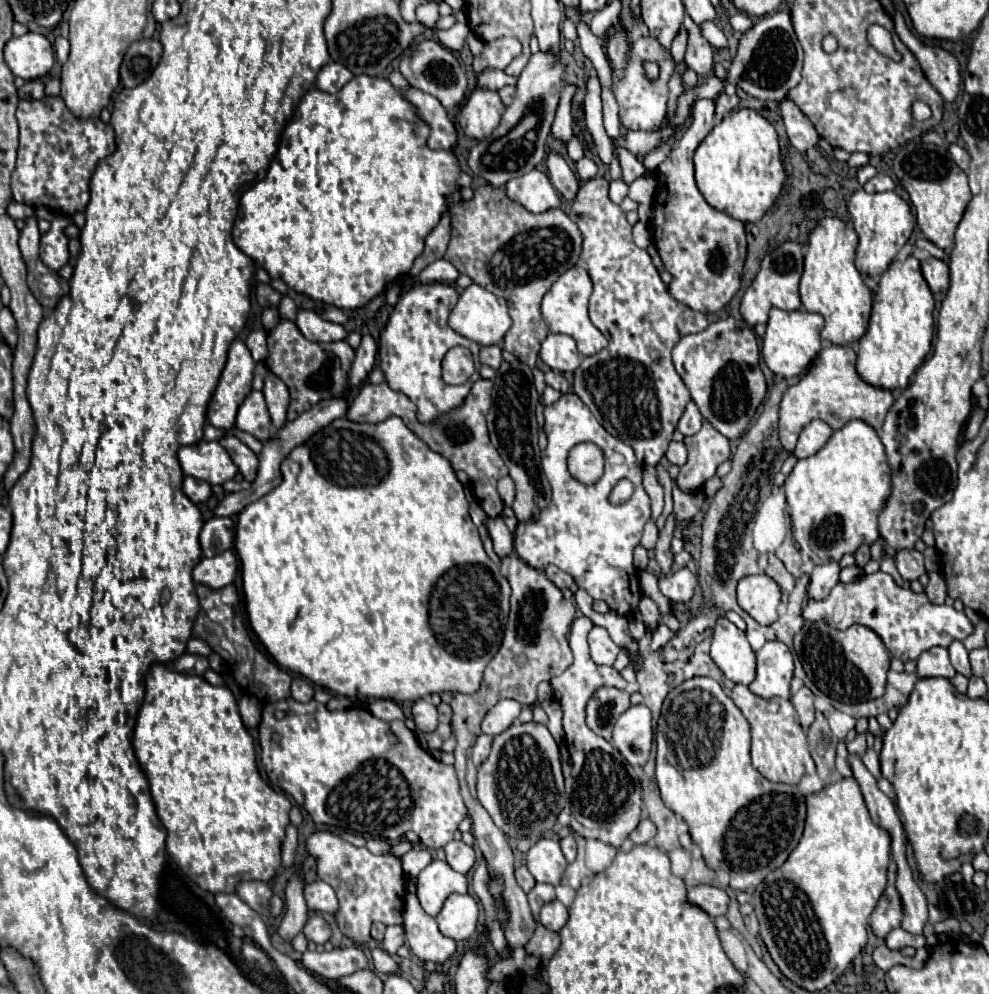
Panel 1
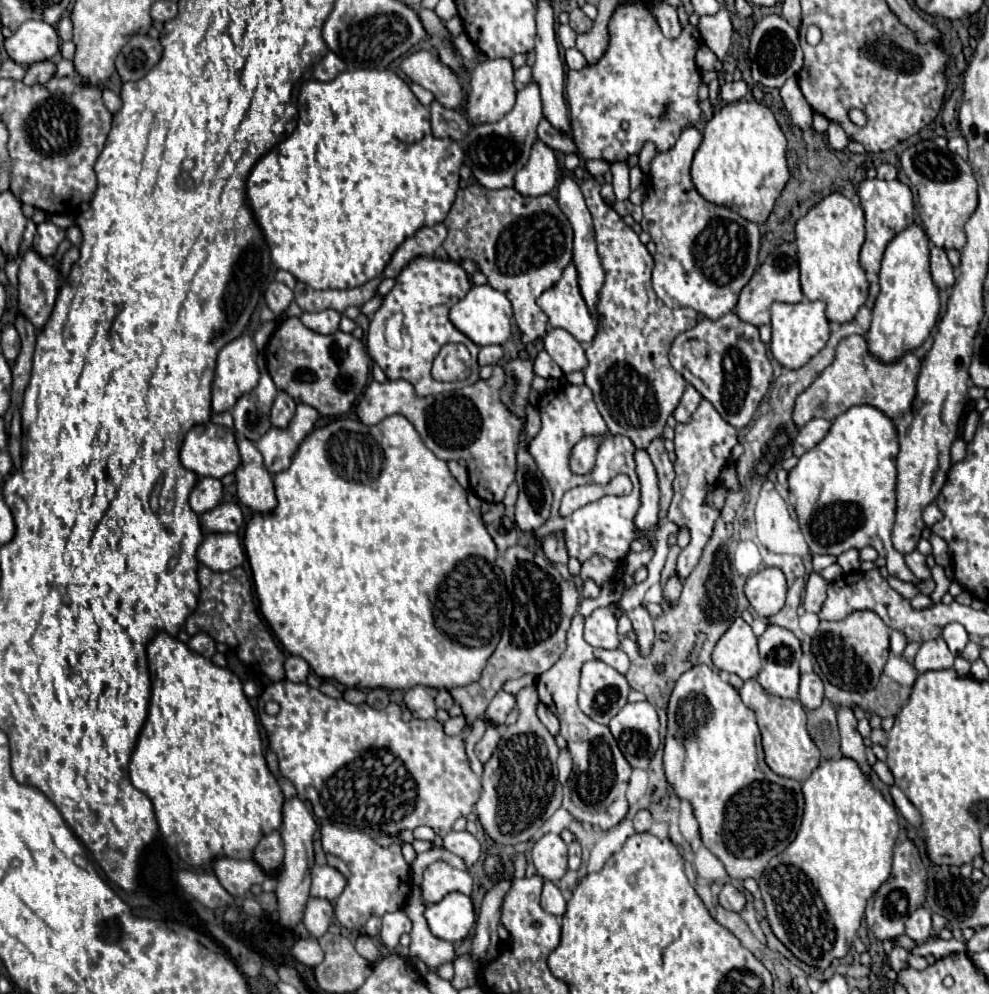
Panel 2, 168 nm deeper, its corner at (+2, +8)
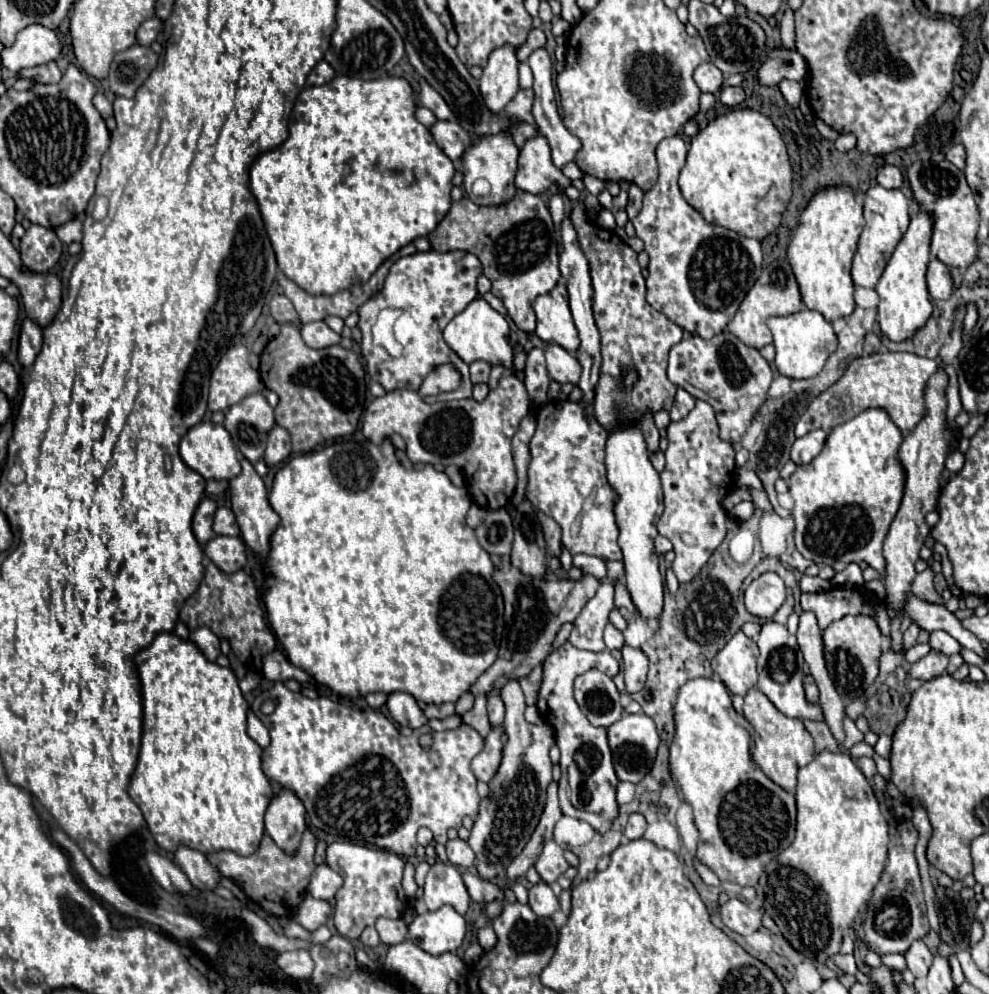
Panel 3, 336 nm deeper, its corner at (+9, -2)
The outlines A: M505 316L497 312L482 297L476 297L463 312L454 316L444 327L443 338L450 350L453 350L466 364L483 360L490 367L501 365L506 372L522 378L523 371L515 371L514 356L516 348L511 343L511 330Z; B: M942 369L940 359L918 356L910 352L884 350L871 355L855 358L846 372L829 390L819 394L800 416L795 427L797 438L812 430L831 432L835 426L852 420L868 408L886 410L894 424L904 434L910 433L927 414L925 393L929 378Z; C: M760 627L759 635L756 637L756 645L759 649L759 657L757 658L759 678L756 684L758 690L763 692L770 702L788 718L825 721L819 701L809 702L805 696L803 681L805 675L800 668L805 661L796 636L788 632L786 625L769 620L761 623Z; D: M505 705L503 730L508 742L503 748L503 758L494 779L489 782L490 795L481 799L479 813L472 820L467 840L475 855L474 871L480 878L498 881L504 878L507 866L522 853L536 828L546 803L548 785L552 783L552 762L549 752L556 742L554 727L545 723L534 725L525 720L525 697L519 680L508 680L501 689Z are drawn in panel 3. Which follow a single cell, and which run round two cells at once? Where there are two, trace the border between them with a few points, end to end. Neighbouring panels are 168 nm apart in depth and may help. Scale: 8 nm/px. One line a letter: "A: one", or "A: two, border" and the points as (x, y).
A: one
B: one
C: one
D: one

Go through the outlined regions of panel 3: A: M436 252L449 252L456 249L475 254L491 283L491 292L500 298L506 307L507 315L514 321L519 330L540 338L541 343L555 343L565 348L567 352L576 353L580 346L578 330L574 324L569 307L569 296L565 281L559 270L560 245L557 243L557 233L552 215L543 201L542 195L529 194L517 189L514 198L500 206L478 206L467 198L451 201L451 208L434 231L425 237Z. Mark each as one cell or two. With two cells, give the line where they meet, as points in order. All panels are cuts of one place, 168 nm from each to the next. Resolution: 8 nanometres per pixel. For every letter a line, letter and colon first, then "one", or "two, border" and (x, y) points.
A: two, border (561, 277), (546, 293), (542, 293), (531, 303), (531, 308), (536, 318), (532, 334)

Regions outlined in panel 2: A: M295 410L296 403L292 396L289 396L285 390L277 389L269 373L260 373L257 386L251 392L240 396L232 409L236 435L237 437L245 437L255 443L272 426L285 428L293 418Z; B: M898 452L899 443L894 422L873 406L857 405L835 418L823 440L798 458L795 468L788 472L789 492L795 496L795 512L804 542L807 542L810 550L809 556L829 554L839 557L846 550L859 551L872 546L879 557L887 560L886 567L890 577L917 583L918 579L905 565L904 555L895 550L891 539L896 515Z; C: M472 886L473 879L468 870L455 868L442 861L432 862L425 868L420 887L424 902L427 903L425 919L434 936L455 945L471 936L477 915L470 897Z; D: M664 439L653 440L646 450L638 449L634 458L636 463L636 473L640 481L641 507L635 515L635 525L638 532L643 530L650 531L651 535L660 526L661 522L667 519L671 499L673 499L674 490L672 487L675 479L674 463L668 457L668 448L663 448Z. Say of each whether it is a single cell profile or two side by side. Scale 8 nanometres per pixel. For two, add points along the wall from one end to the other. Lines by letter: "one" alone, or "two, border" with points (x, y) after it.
A: two, border (278, 389), (269, 411), (269, 420), (272, 425)
B: one
C: two, border (469, 895), (461, 891), (451, 891), (438, 901), (427, 905)
D: two, border (646, 450), (656, 473), (659, 493), (657, 523), (654, 526), (654, 530)

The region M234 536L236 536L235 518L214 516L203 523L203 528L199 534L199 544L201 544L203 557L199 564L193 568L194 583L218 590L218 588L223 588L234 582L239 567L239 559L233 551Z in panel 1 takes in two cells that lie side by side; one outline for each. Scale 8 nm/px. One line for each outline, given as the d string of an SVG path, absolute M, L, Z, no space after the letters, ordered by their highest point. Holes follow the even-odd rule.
M214 516L203 523L199 544L204 557L213 557L233 549L236 536L236 521L232 517Z
M225 550L213 557L203 556L193 568L192 578L196 584L218 590L234 582L238 567L239 559L235 551Z

